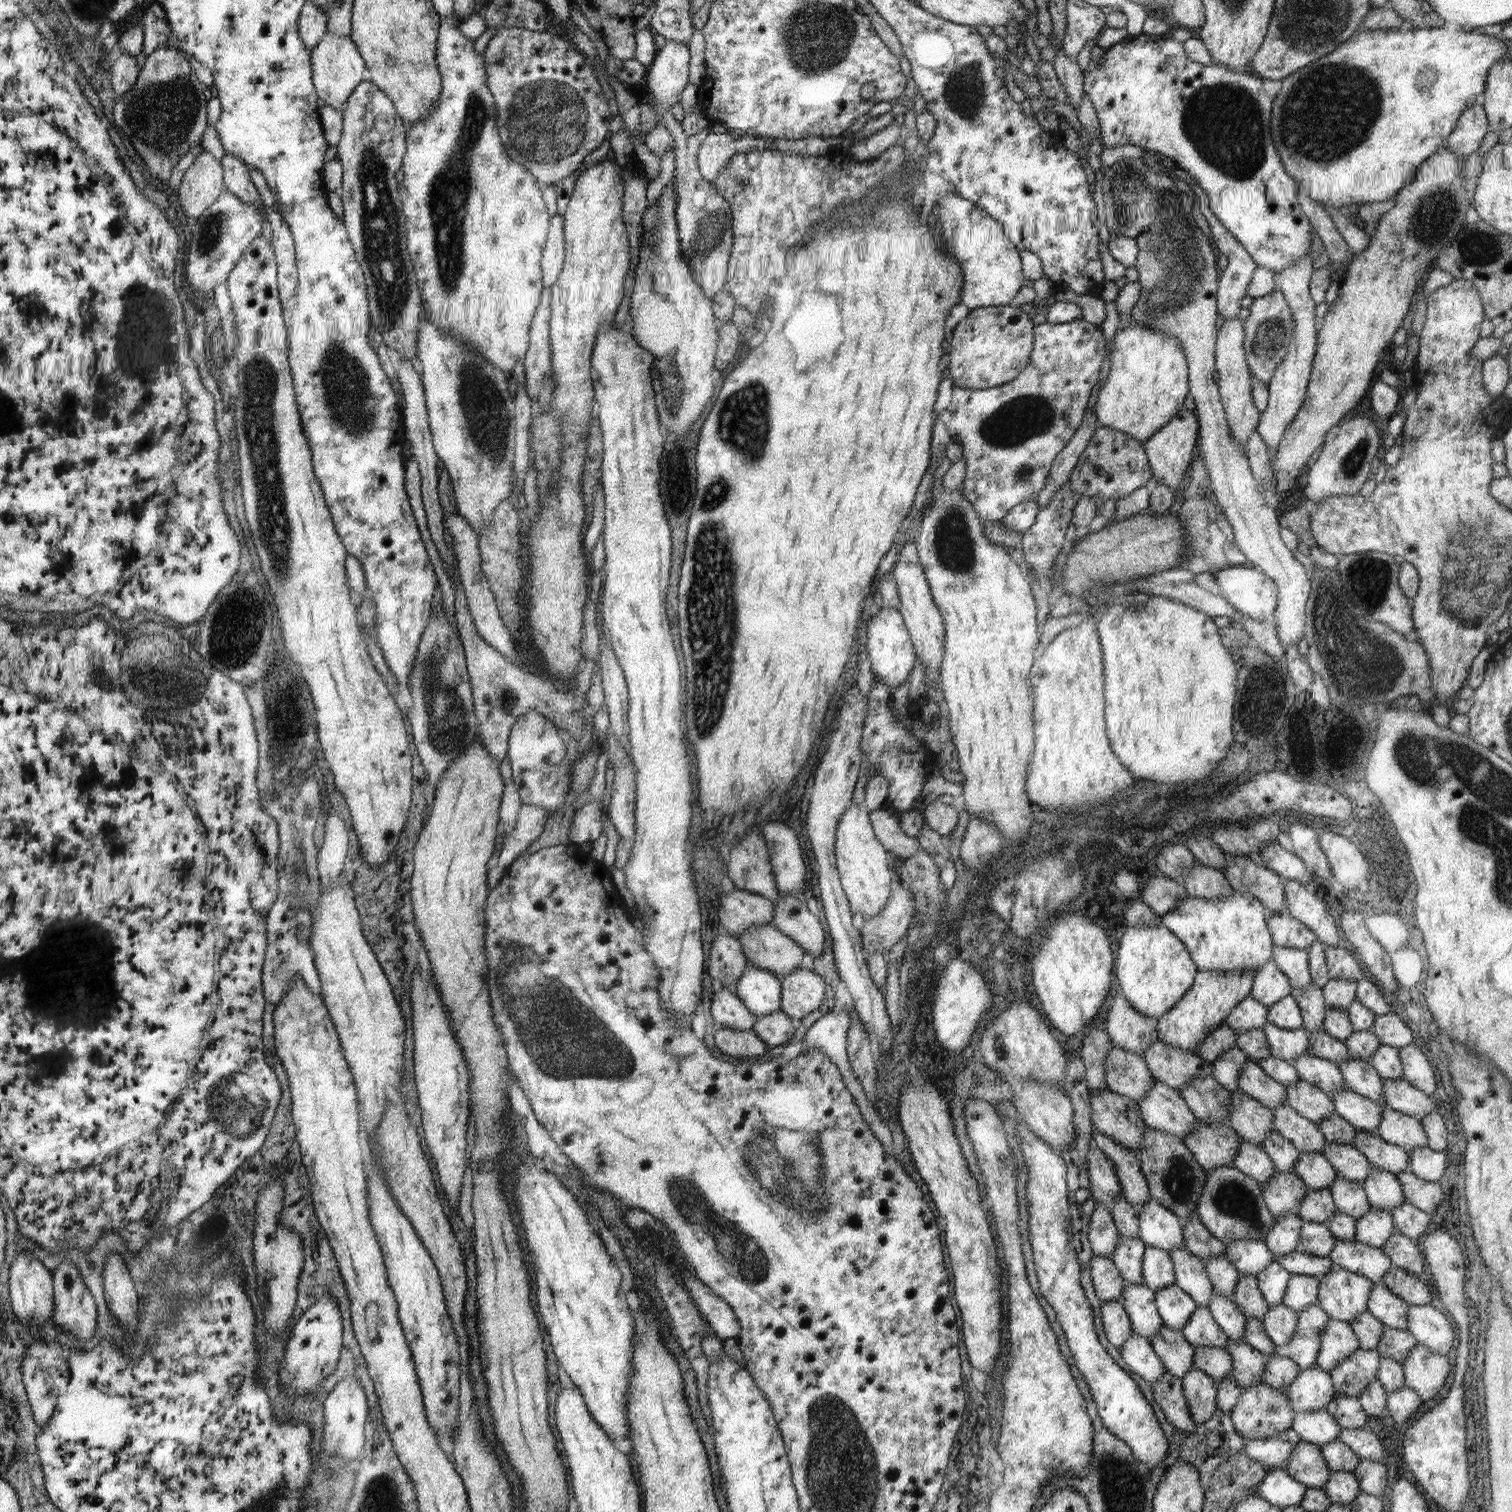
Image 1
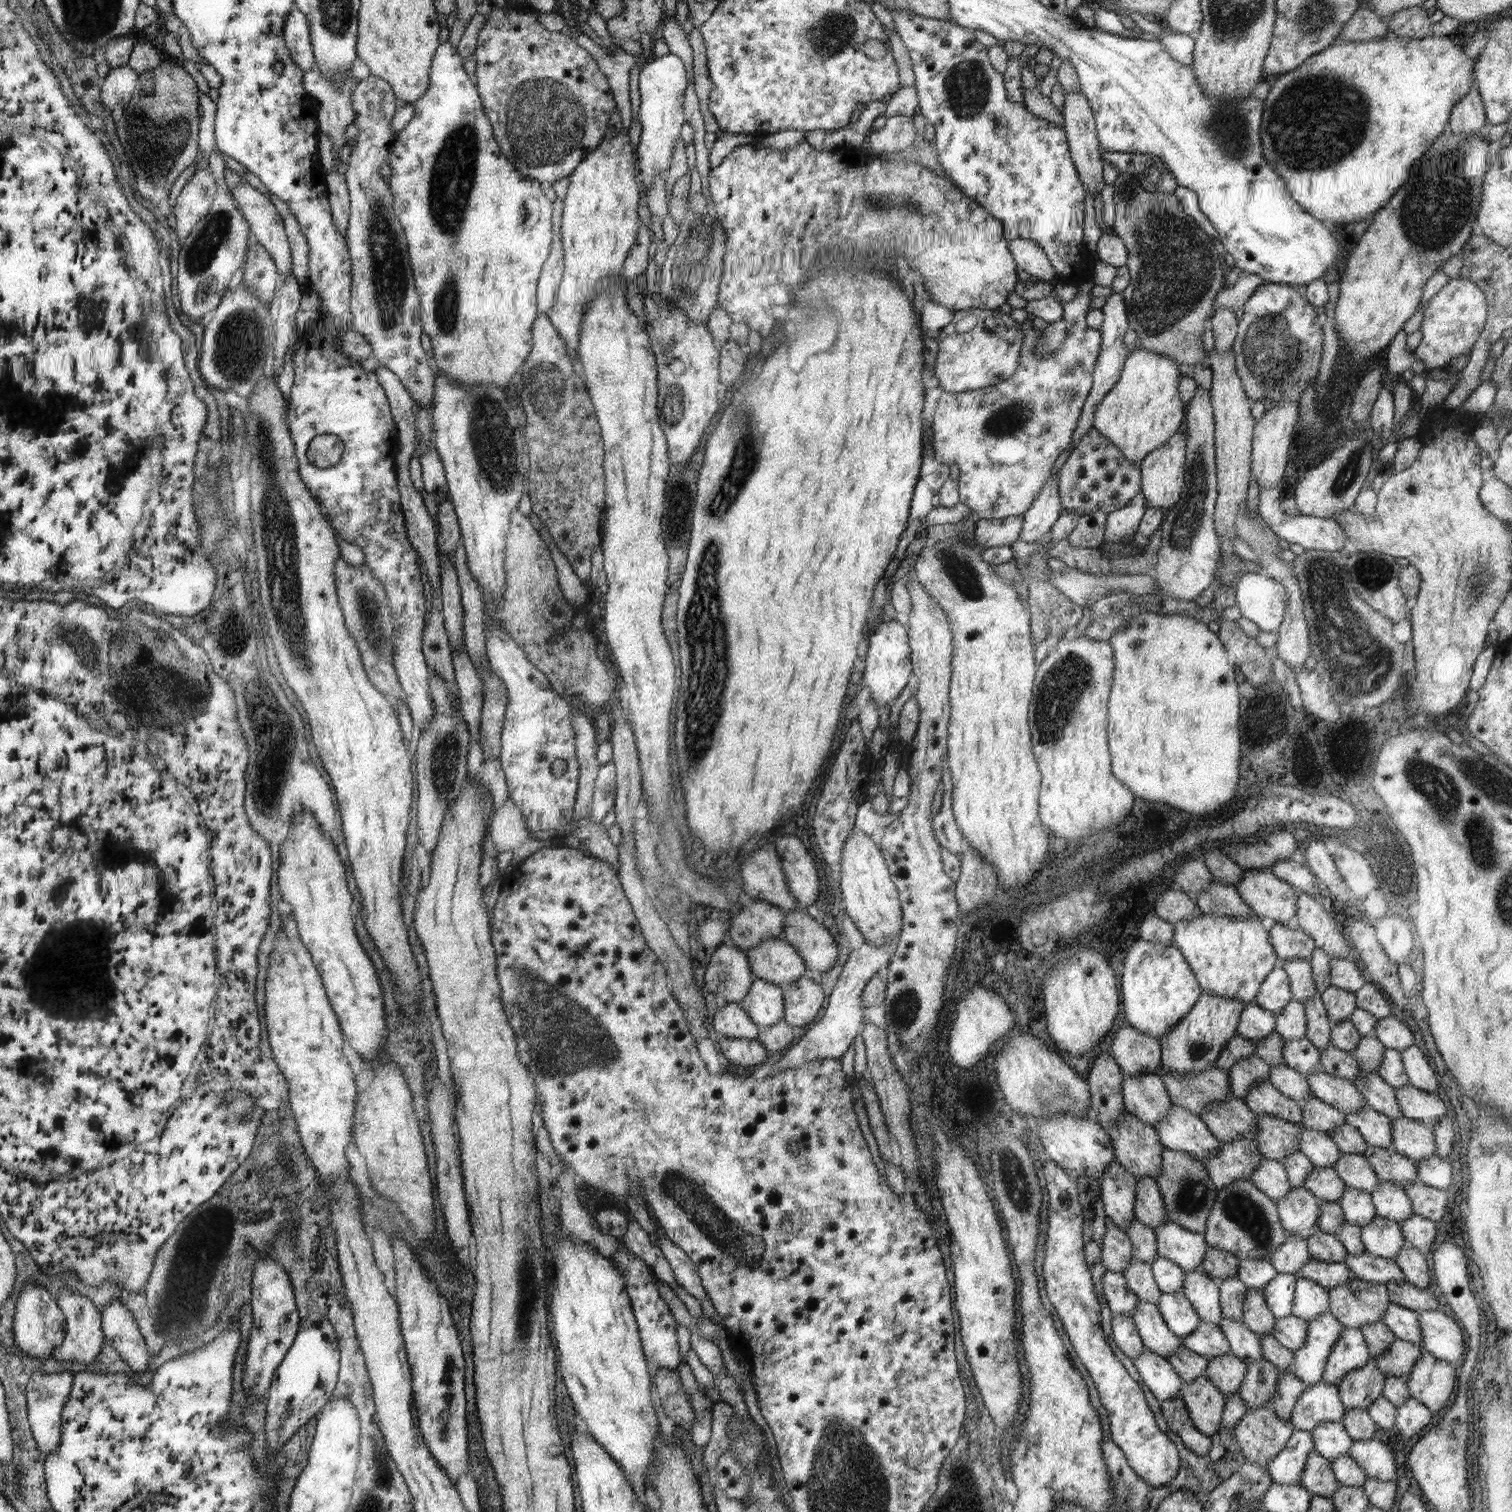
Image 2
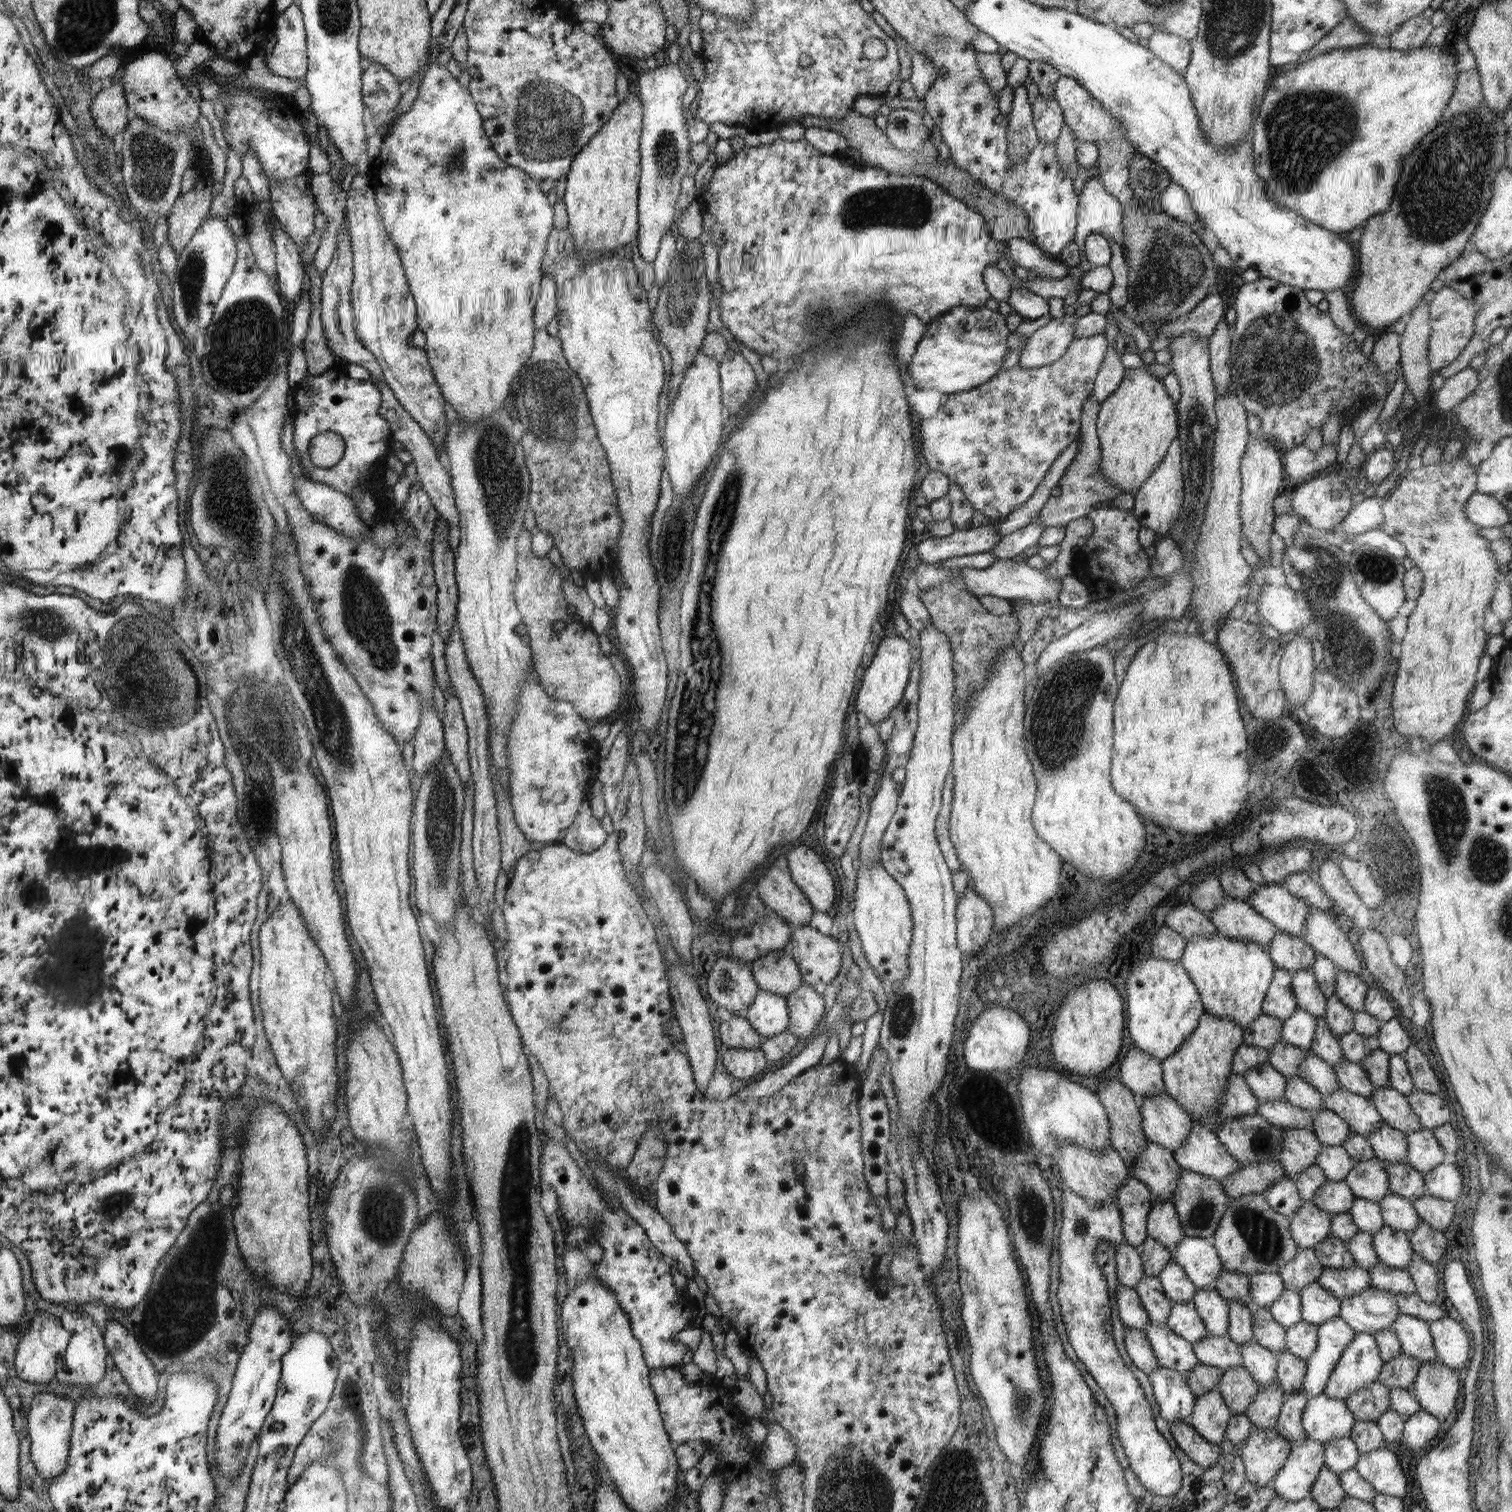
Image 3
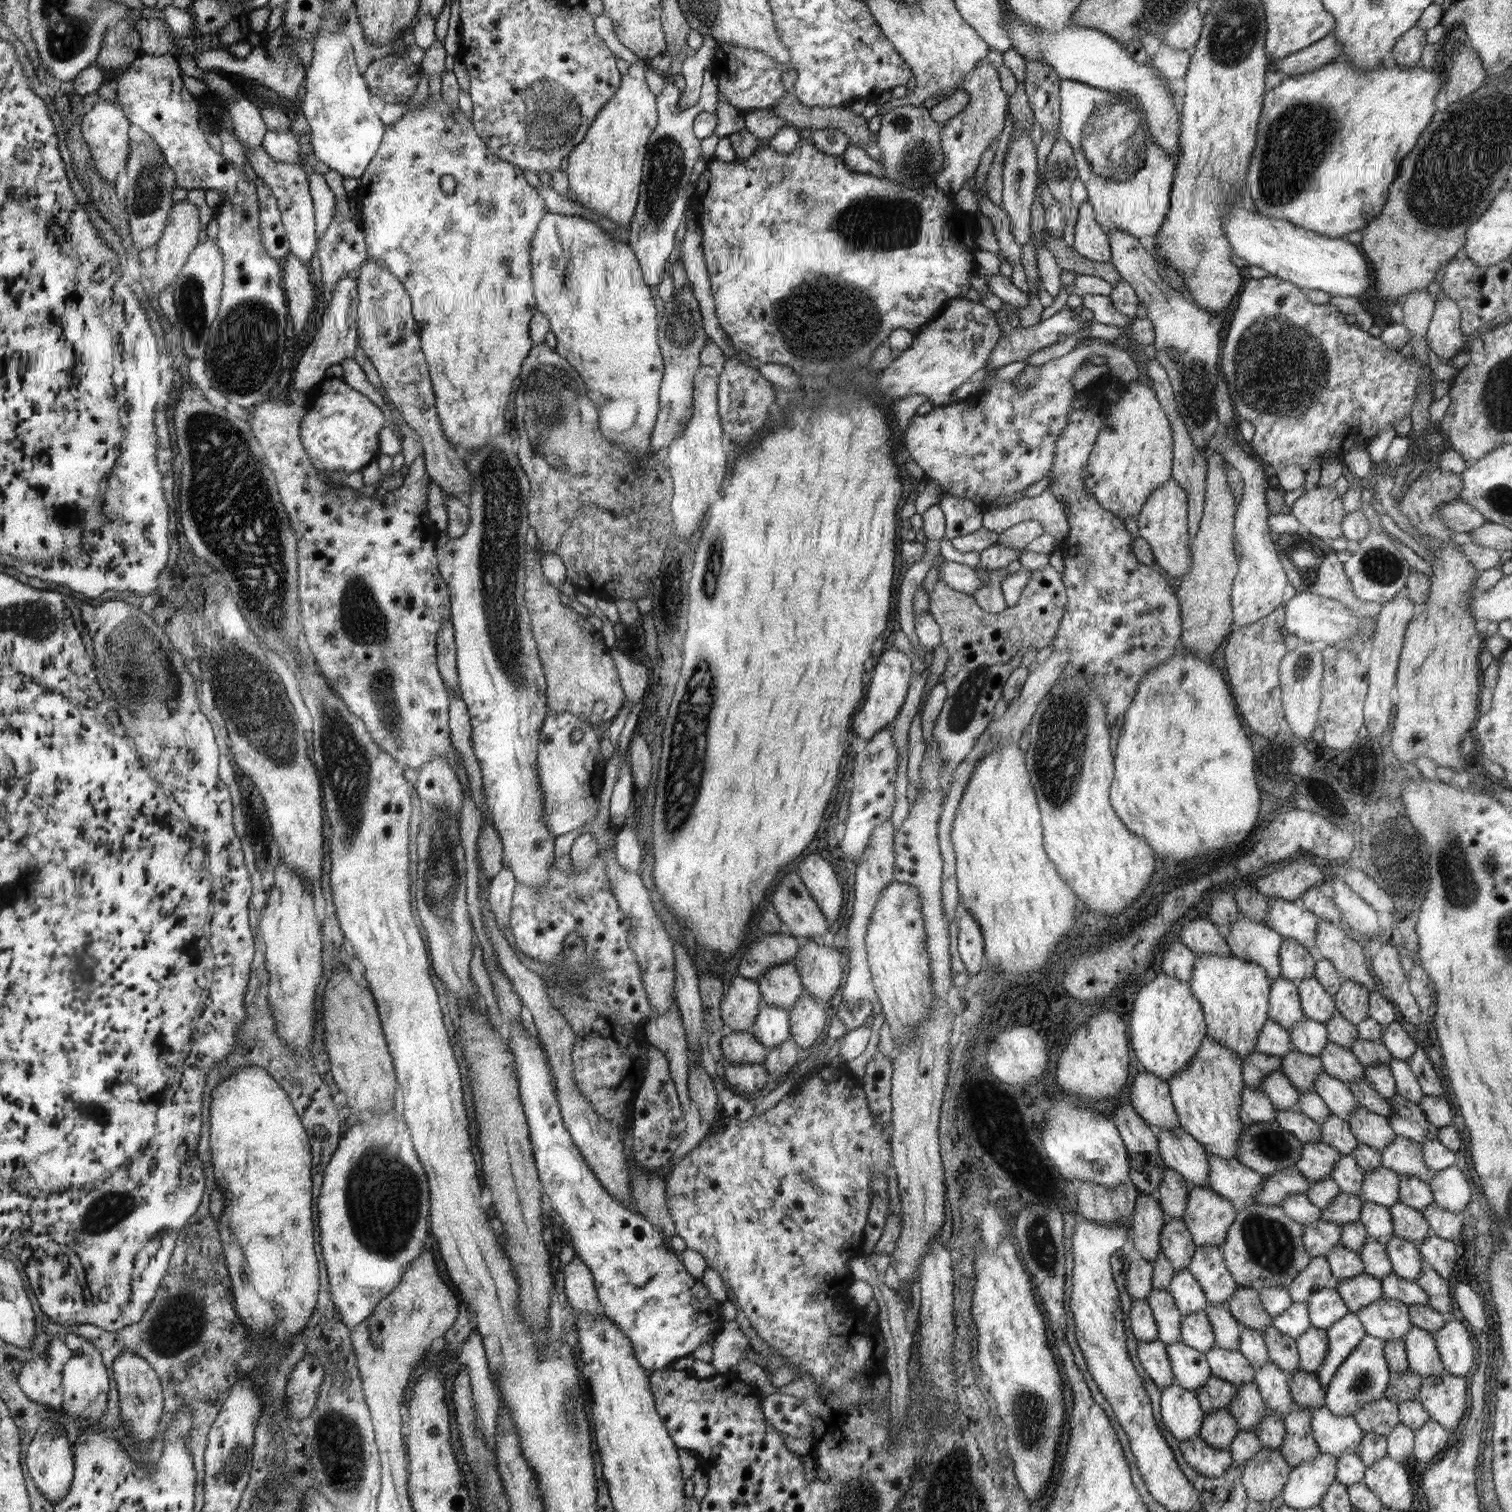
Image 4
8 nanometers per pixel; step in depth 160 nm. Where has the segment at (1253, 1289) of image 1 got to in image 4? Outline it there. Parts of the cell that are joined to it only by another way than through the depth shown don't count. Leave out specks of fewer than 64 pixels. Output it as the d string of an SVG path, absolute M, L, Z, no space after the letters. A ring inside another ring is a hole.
M1274 1326L1262 1334L1268 1349L1269 1360L1275 1363L1278 1369L1288 1374L1294 1373L1300 1363L1295 1339L1283 1334Z

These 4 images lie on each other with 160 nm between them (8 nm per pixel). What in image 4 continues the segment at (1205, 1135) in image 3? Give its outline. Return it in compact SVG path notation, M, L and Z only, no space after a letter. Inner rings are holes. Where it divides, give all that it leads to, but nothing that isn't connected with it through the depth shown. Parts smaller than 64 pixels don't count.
M1209 1156L1208 1187L1229 1200L1234 1206L1248 1208L1257 1203L1256 1195L1262 1191L1263 1176L1244 1166L1239 1160L1224 1160Z

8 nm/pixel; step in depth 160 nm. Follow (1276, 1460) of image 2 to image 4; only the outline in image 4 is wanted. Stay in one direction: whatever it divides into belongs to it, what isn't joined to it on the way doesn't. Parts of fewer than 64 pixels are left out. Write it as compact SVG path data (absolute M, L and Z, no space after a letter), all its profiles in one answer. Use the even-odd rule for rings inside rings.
M1319 1452L1314 1460L1292 1468L1280 1494L1284 1505L1300 1511L1320 1507L1328 1488L1336 1481L1336 1463L1335 1456Z

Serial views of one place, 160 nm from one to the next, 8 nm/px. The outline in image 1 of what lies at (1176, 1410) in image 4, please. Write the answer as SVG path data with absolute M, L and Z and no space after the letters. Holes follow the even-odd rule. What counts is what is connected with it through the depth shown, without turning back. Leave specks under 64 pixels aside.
M1133 1333L1118 1350L1127 1365L1126 1369L1131 1369L1150 1384L1162 1379L1167 1372L1148 1338Z

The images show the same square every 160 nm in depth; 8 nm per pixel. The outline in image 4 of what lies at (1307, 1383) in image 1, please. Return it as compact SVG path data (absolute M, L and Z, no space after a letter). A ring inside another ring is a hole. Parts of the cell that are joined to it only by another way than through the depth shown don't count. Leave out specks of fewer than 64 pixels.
M1328 1407L1311 1410L1310 1426L1319 1452L1342 1456L1347 1450L1355 1452L1364 1432L1353 1416L1334 1416Z

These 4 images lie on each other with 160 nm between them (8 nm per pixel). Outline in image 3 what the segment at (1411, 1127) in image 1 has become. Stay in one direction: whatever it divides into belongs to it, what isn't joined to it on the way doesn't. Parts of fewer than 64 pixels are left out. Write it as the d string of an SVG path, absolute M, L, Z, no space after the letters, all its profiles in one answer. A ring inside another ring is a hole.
M1432 1129L1411 1130L1405 1133L1405 1137L1409 1152L1407 1162L1418 1172L1428 1172L1444 1162L1446 1152Z

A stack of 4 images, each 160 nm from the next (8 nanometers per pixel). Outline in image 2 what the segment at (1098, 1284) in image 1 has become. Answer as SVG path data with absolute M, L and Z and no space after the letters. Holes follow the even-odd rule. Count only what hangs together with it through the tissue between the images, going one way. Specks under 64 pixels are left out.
M1119 1271L1104 1273L1102 1298L1113 1314L1126 1316L1131 1316L1139 1303L1139 1298L1128 1288L1125 1276Z

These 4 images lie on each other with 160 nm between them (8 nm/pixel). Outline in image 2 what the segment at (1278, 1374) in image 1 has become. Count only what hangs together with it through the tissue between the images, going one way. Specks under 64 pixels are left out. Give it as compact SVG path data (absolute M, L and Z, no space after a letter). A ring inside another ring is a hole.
M1282 1373L1278 1376L1278 1385L1276 1385L1276 1393L1274 1399L1270 1401L1270 1408L1283 1420L1291 1420L1292 1411L1298 1399L1304 1393L1306 1386L1300 1379L1288 1373Z

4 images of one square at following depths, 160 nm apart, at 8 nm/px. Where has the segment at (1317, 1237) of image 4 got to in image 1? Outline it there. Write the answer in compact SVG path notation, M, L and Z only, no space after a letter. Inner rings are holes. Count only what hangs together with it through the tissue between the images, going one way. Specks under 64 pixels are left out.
M1277 1172L1266 1185L1261 1184L1263 1197L1272 1216L1297 1213L1297 1206L1309 1191L1301 1178L1291 1172Z

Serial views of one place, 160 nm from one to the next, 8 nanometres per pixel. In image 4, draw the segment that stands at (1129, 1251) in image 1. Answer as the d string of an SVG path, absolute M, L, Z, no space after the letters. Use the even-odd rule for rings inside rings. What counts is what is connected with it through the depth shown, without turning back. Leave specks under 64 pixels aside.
M1153 1288L1146 1300L1157 1324L1157 1339L1165 1345L1180 1341L1183 1314L1178 1310L1174 1297L1166 1290Z

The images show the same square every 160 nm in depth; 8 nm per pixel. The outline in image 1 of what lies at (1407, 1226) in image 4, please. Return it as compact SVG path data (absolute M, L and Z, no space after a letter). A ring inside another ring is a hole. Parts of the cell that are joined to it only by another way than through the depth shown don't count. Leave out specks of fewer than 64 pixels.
M1372 1166L1361 1183L1371 1206L1390 1213L1393 1208L1405 1203L1400 1182L1391 1172Z

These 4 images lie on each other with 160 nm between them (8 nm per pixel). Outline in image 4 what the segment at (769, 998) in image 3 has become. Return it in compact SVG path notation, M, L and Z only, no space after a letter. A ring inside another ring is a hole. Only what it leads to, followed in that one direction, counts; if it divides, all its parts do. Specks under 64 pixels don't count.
M763 1003L756 1017L754 1027L749 1030L767 1049L776 1048L790 1038L791 1026L788 1026L788 1010L773 1004Z

